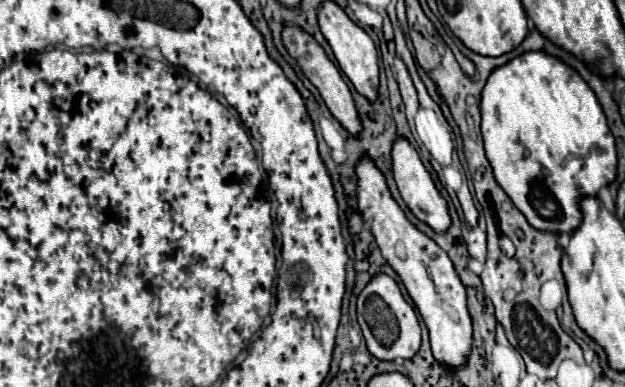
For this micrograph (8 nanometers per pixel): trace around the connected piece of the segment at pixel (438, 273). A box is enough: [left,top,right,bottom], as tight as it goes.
[355,156,471,366]

